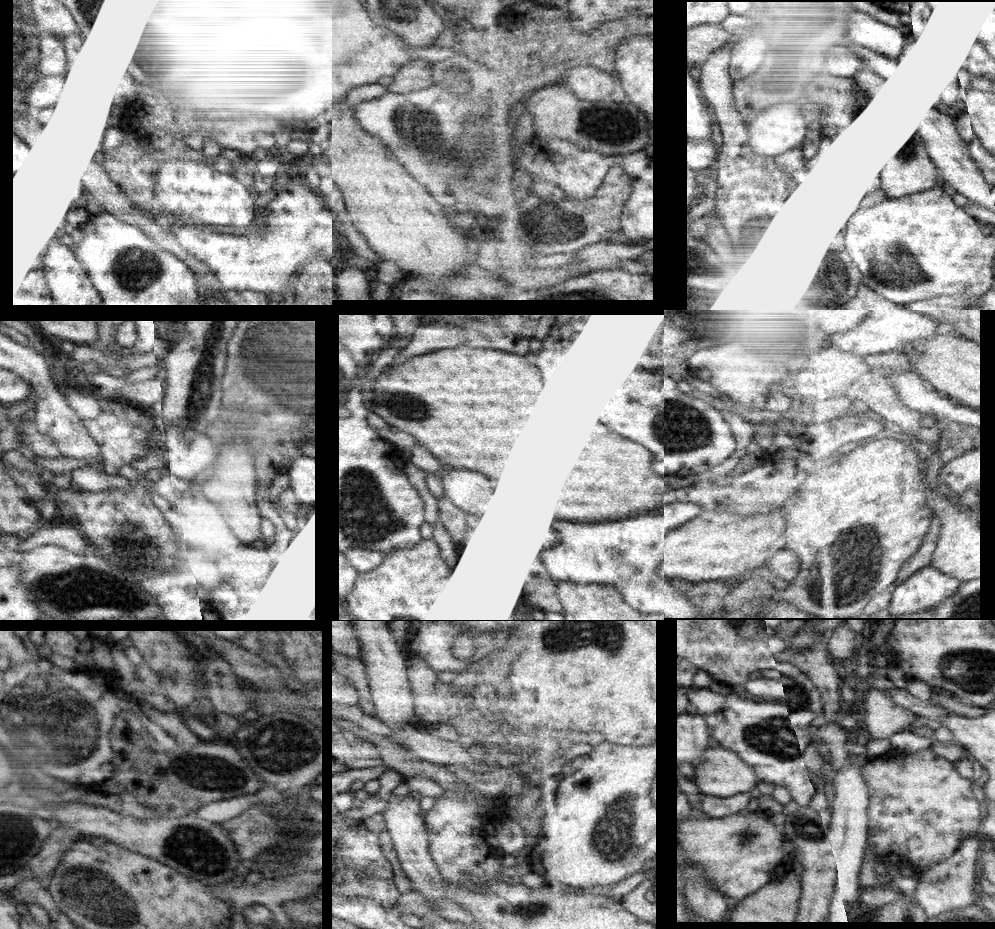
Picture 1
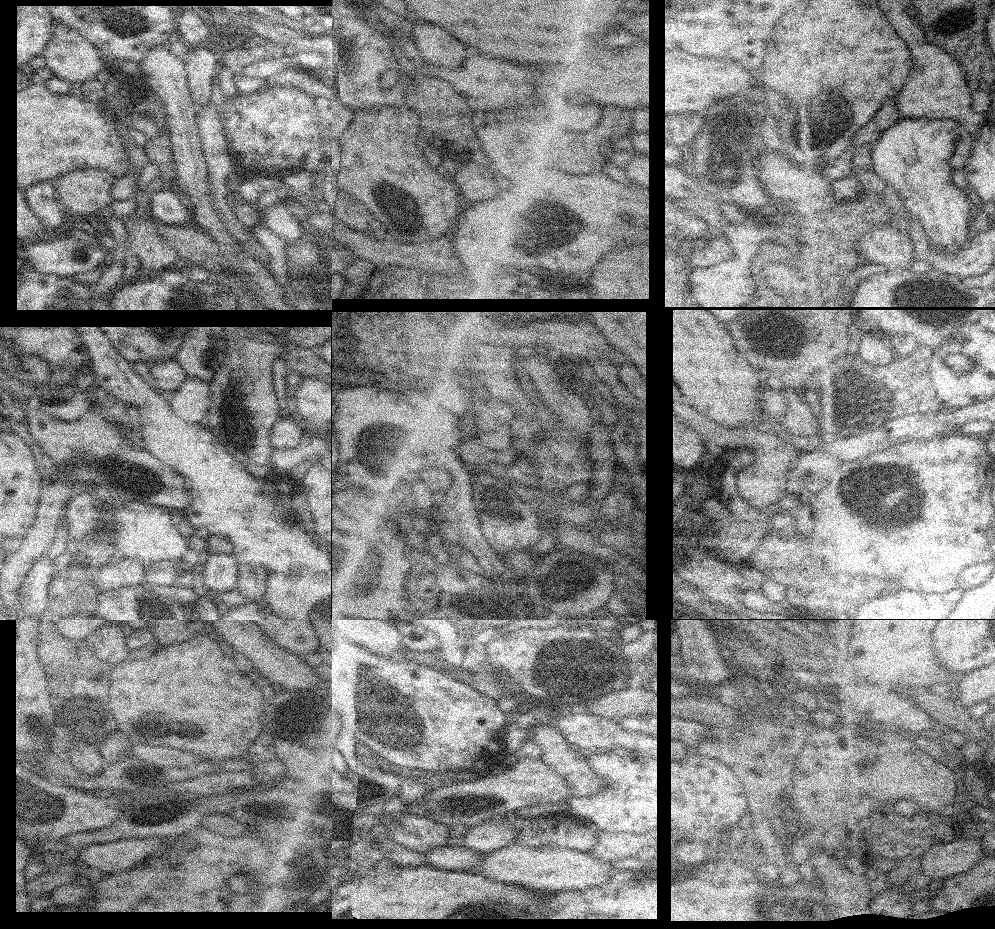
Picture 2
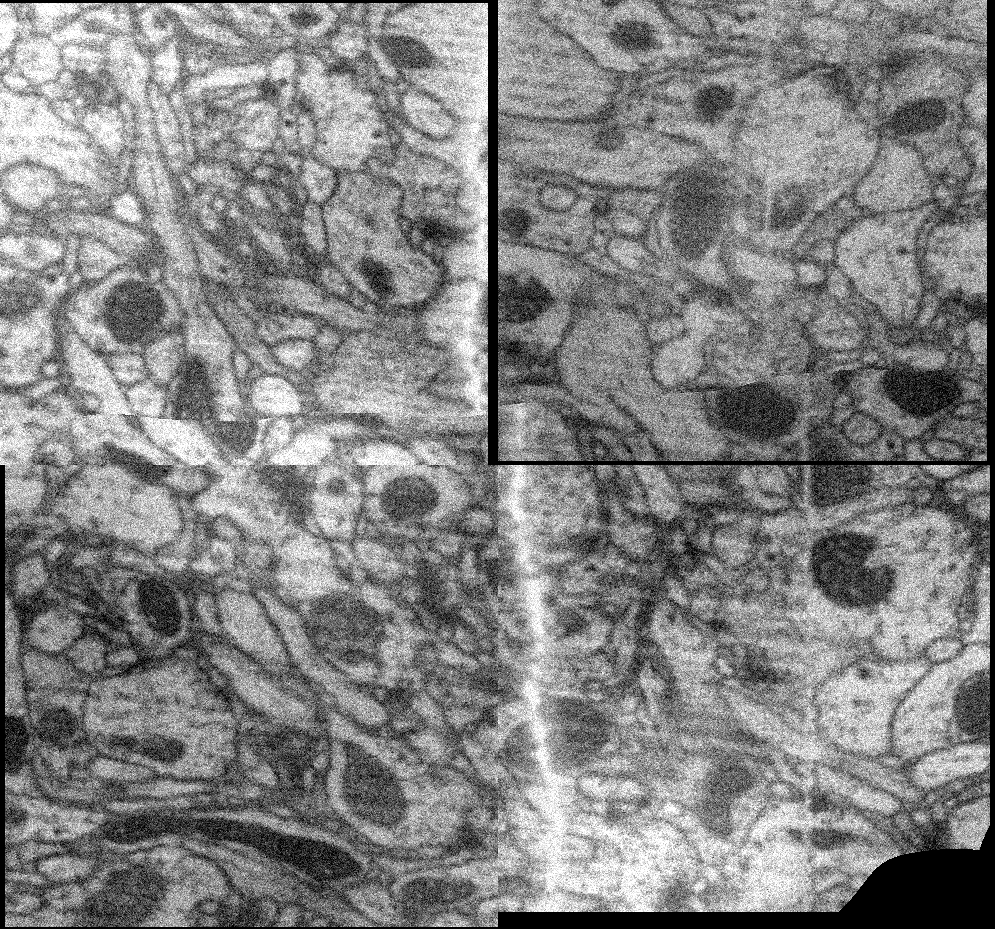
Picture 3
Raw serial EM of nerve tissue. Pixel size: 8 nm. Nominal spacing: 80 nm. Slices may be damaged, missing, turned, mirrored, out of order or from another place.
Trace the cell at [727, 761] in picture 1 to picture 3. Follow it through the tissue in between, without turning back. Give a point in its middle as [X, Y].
[38, 58]

